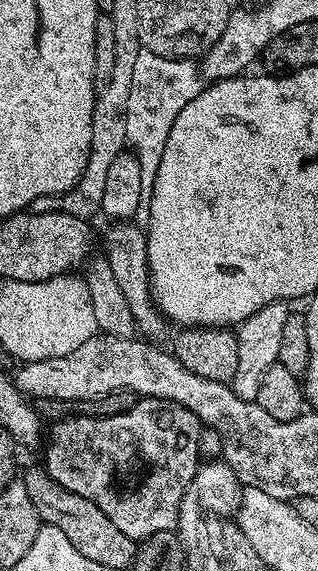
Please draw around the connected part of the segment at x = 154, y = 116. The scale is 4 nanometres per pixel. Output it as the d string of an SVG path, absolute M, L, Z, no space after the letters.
M139 49L136 64L133 65L132 84L126 109L126 139L141 167L142 201L133 218L139 227L146 228L148 223L148 200L151 197L152 183L156 179L165 143L168 141L169 129L173 127L173 122L181 110L197 97L202 88L203 78L200 68L192 60L165 58L153 53L152 50Z

